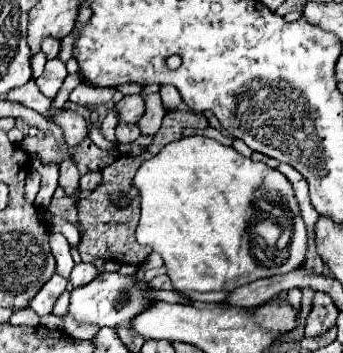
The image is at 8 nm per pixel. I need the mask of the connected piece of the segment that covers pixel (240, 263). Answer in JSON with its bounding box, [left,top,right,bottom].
[134,137,308,291]

